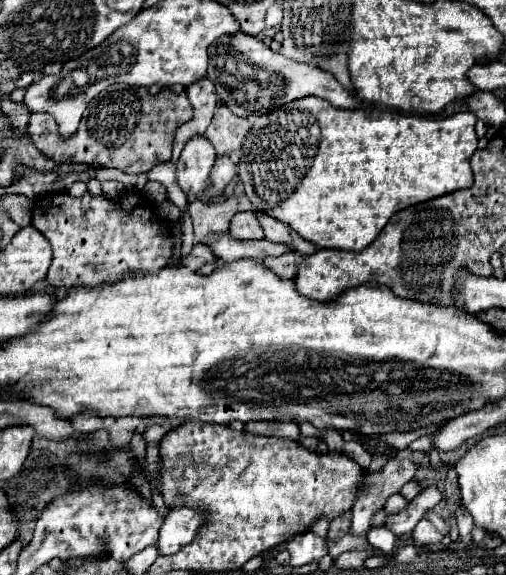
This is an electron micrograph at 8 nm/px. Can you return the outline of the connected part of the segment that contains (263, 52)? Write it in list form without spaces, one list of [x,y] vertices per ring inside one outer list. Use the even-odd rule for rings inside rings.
[[[235,33],[231,39],[223,37],[221,49],[211,49],[209,53],[209,69],[207,77],[215,83],[217,95],[221,101],[239,117],[247,117],[247,113],[267,113],[273,111],[289,101],[301,99],[301,97],[321,97],[327,99],[331,105],[341,107],[341,109],[355,109],[357,103],[351,93],[347,93],[329,71],[321,71],[319,67],[305,65],[305,63],[295,63],[281,53],[275,53],[265,45],[263,41],[255,39],[253,35],[247,33]]]

